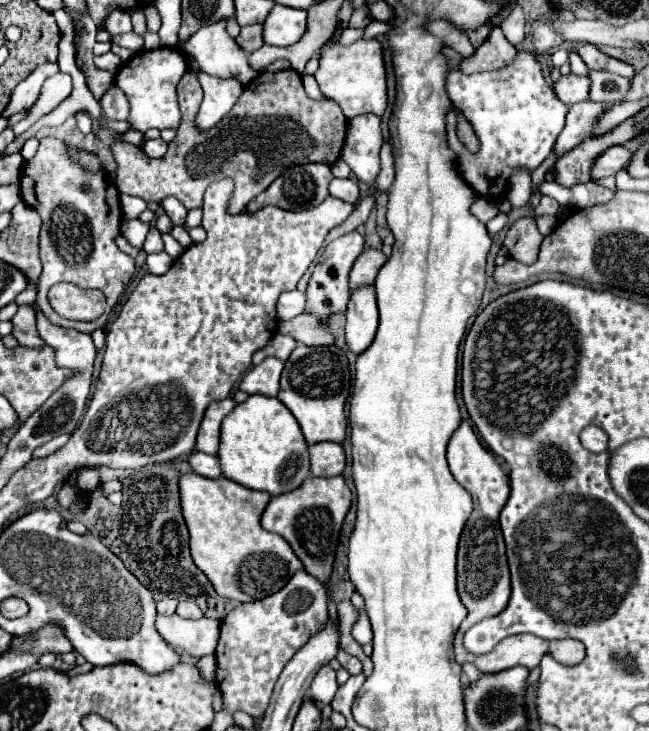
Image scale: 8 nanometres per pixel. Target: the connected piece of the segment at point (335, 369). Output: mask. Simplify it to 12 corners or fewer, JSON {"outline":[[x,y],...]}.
{"outline":[[297,345],[277,399],[309,445],[343,443],[345,349]]}

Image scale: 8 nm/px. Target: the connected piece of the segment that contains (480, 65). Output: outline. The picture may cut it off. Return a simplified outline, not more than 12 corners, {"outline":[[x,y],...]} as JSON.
{"outline":[[495,25],[471,57],[463,57],[465,75],[501,69],[515,47]]}

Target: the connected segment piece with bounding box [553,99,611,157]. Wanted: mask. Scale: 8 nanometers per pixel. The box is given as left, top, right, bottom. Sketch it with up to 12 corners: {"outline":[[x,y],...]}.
{"outline":[[571,105],[553,153],[563,157],[587,139],[591,121],[611,105]]}

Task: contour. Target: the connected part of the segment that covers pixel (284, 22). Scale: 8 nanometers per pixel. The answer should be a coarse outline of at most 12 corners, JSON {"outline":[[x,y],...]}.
{"outline":[[275,5],[263,41],[287,47],[303,35],[307,11]]}

